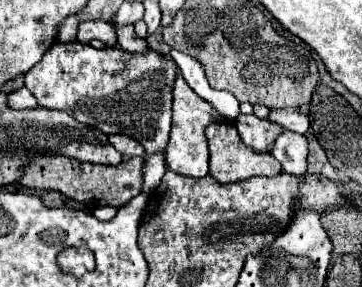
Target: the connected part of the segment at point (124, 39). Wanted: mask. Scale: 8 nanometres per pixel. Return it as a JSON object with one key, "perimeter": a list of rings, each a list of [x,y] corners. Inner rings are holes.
{"perimeter":[[[115,26],[117,32],[117,46],[125,52],[145,52],[149,48],[147,40],[139,38],[133,26]]]}

